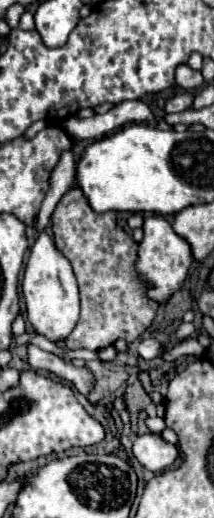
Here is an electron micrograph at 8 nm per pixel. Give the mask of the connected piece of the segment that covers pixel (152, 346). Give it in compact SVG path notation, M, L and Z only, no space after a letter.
M144 338L142 342L138 342L138 346L136 346L136 350L138 350L138 354L144 358L144 360L152 360L152 358L156 358L158 356L158 342L154 340L154 338Z

